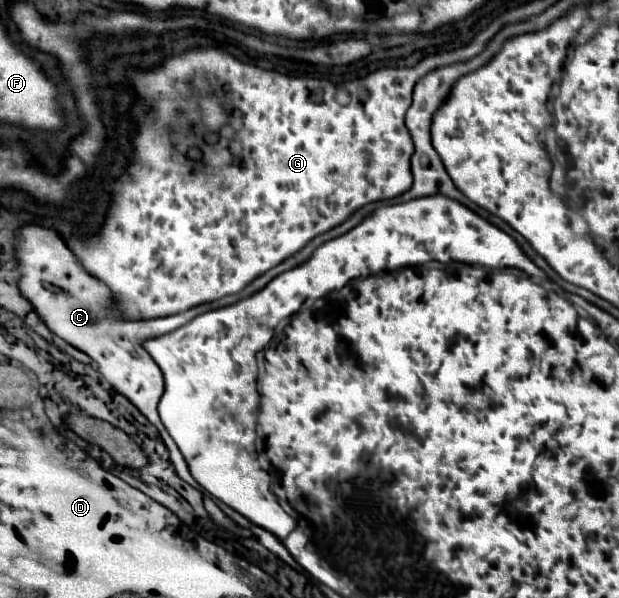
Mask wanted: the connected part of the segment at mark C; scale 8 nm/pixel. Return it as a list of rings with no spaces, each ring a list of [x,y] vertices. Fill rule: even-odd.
[[[376,201],[376,203],[370,203],[362,209],[358,209],[348,221],[344,221],[342,225],[314,237],[304,249],[300,249],[298,253],[294,253],[292,257],[284,259],[280,265],[272,267],[270,271],[266,271],[264,275],[256,277],[254,283],[246,285],[240,293],[236,295],[228,295],[228,297],[222,297],[218,301],[212,301],[212,303],[202,303],[202,305],[196,305],[188,311],[182,311],[182,313],[176,313],[176,315],[168,315],[168,317],[158,317],[158,319],[140,319],[140,321],[126,321],[126,319],[118,319],[114,315],[114,297],[110,293],[110,289],[106,289],[106,285],[102,281],[98,281],[96,277],[92,277],[90,273],[86,273],[86,269],[82,267],[82,263],[70,253],[70,249],[64,245],[64,241],[50,229],[44,229],[44,227],[36,227],[36,225],[30,225],[30,227],[22,227],[18,231],[18,271],[22,273],[22,279],[20,279],[20,289],[24,293],[24,297],[34,305],[36,313],[44,319],[44,323],[58,335],[62,337],[64,341],[72,343],[74,347],[78,347],[80,351],[88,353],[94,363],[98,365],[98,371],[106,377],[106,381],[116,389],[120,391],[124,397],[128,397],[130,403],[134,403],[142,415],[146,415],[150,419],[152,425],[156,425],[166,449],[170,451],[170,461],[180,477],[180,471],[188,471],[188,465],[182,457],[182,453],[178,451],[176,443],[172,441],[172,437],[168,435],[168,431],[164,429],[160,417],[158,417],[158,411],[156,411],[156,405],[164,393],[164,377],[162,377],[162,371],[160,367],[152,361],[152,357],[142,349],[142,341],[150,339],[150,337],[158,337],[158,335],[164,335],[164,333],[170,333],[182,325],[186,325],[188,321],[192,321],[194,317],[206,313],[206,311],[212,311],[216,307],[226,307],[230,303],[236,303],[238,299],[244,299],[244,297],[250,297],[254,295],[256,291],[260,291],[268,281],[272,281],[276,275],[304,263],[312,251],[316,247],[320,247],[322,243],[338,237],[338,235],[344,235],[346,231],[350,231],[352,227],[356,227],[364,217],[368,217],[372,211],[376,211],[378,207],[384,207],[388,205],[388,201]]]

